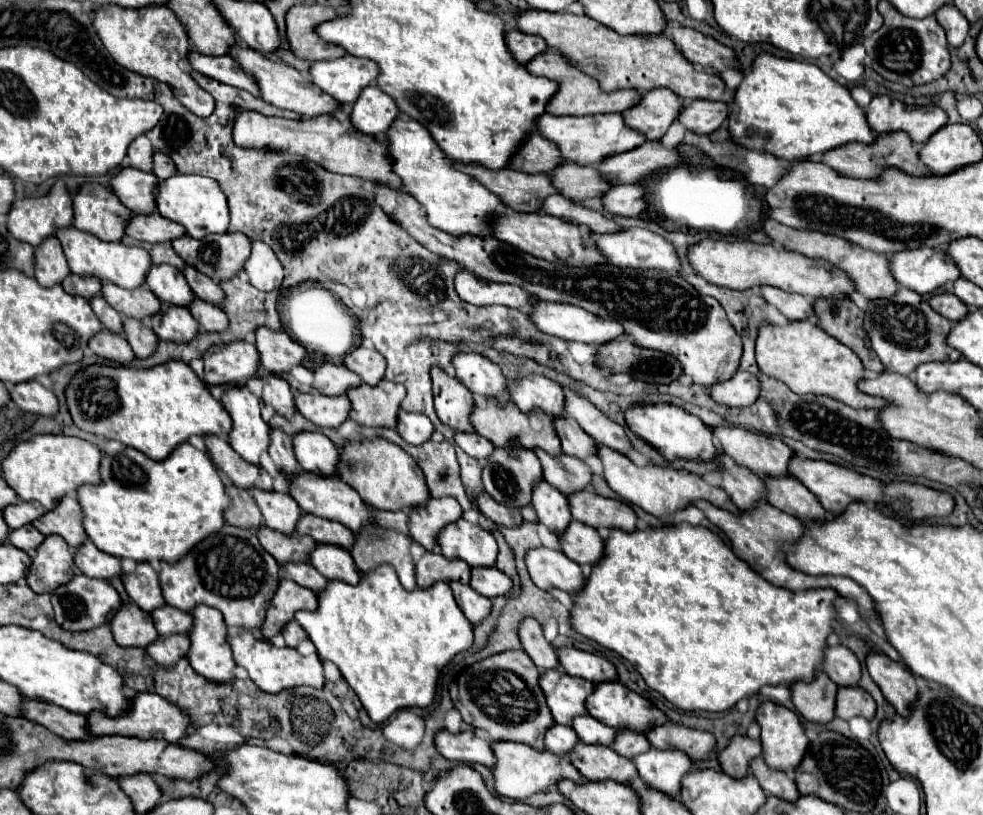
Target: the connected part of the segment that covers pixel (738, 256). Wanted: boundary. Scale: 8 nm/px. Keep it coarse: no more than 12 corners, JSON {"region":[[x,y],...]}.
{"region":[[700,240],[692,270],[730,290],[846,296],[826,260],[774,244]]}

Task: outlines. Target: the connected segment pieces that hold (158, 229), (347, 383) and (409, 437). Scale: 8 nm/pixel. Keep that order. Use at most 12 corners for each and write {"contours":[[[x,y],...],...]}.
{"contours":[[[136,214],[126,236],[140,242],[172,242],[186,228],[164,216]],[[326,362],[314,372],[314,388],[346,394],[362,380],[346,366]],[[400,410],[398,434],[414,446],[430,440],[428,416]]]}

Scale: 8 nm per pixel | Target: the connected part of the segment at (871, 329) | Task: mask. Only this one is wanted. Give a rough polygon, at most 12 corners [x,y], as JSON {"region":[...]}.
{"region":[[900,288],[868,300],[864,328],[884,368],[954,362],[952,322]]}

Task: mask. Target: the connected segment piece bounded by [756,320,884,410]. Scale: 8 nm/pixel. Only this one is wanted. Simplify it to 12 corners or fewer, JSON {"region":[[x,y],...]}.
{"region":[[810,320],[760,324],[756,362],[796,394],[852,408],[860,358]]}

